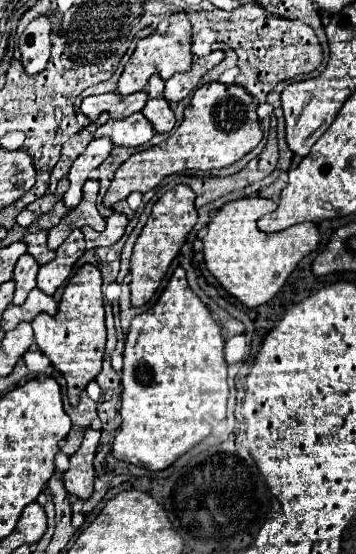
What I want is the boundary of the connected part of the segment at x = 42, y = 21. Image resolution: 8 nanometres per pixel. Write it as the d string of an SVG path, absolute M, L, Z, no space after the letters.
M46 16L32 20L22 32L18 46L22 54L24 72L28 76L40 74L50 58L50 20Z

